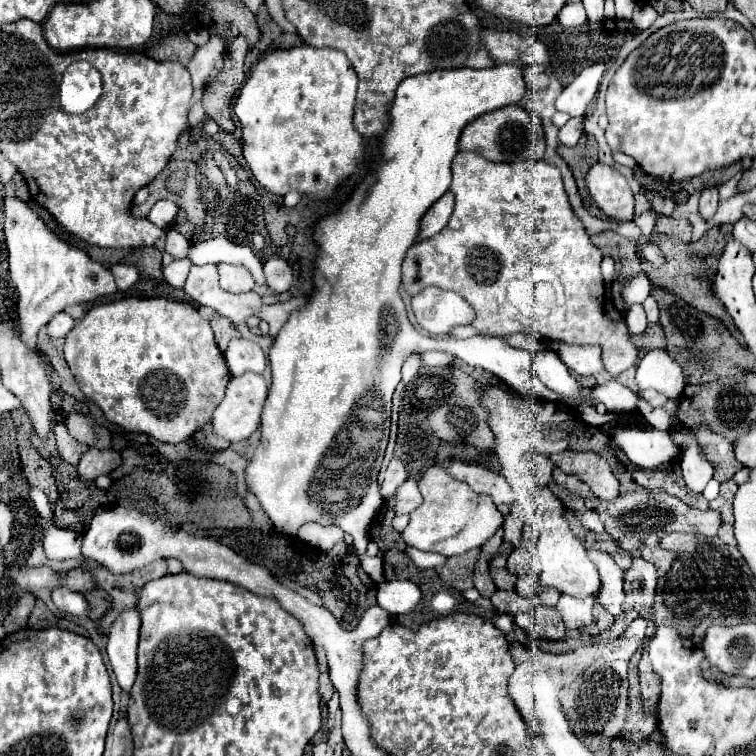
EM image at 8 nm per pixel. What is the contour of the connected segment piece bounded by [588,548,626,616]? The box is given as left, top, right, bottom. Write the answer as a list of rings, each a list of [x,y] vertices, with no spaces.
[[[590,548],[588,558],[596,564],[600,578],[602,578],[602,590],[600,590],[600,604],[614,616],[622,614],[622,602],[624,602],[624,570],[614,562],[614,558],[608,552],[600,552]]]

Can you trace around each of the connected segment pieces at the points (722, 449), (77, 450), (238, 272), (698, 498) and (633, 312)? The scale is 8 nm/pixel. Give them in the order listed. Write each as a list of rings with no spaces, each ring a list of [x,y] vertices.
[[[694,428],[694,432],[698,436],[698,442],[700,442],[702,450],[706,452],[712,466],[716,468],[716,480],[718,482],[730,480],[736,474],[736,470],[742,466],[734,456],[732,442],[724,440],[718,434],[708,432],[708,428]]]
[[[56,424],[54,434],[56,434],[56,444],[58,444],[58,454],[60,454],[60,458],[62,458],[64,462],[76,466],[76,464],[80,462],[82,454],[88,450],[88,446],[76,442],[76,440],[68,434],[68,430],[66,430],[64,424]]]
[[[218,264],[220,272],[220,288],[232,294],[242,294],[242,292],[252,292],[254,290],[254,278],[244,266],[234,266],[234,264]]]
[[[674,466],[670,470],[648,470],[637,467],[633,472],[633,479],[650,490],[666,490],[670,496],[676,496],[684,504],[694,506],[698,510],[708,508],[708,500],[704,498],[704,494],[696,494],[696,492],[688,490],[680,470],[674,470]]]
[[[630,306],[630,308],[626,310],[626,314],[624,314],[624,320],[626,320],[628,330],[630,330],[632,334],[642,334],[644,328],[646,328],[646,324],[648,324],[642,306]]]

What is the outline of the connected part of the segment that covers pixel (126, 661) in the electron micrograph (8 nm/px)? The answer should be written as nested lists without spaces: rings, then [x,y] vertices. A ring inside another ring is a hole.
[[[136,610],[122,612],[108,636],[108,658],[116,680],[124,692],[130,692],[136,680],[136,648],[138,648],[140,618]]]

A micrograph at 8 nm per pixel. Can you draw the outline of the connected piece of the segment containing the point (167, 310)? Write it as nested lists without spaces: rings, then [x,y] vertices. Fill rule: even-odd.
[[[130,296],[94,306],[68,332],[64,356],[84,396],[98,404],[110,422],[128,432],[144,432],[172,444],[188,440],[202,424],[210,422],[230,382],[224,356],[214,342],[210,324],[190,304],[166,298]]]

